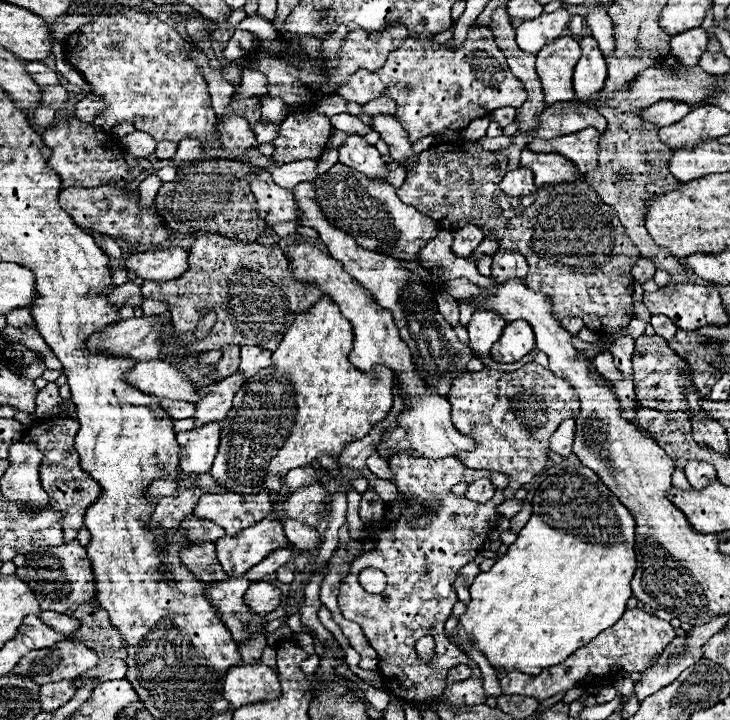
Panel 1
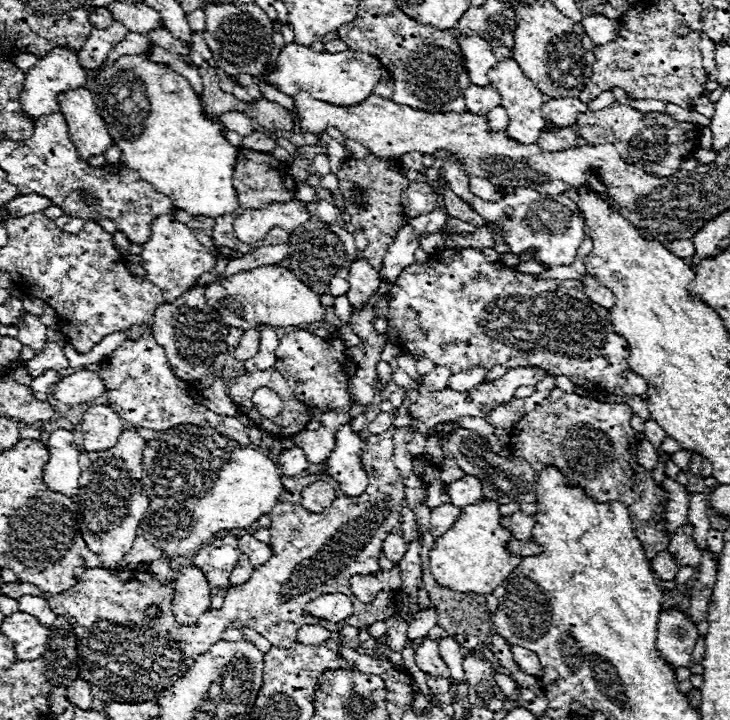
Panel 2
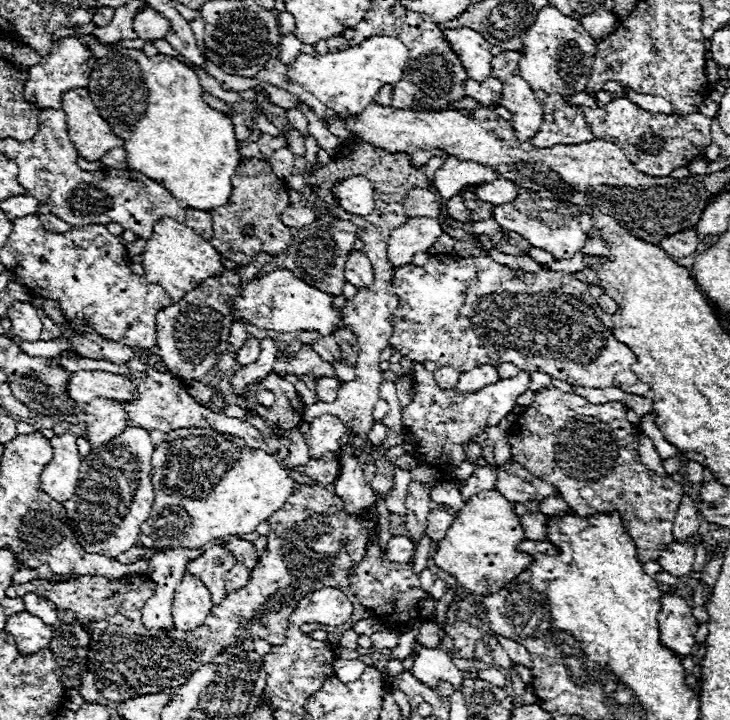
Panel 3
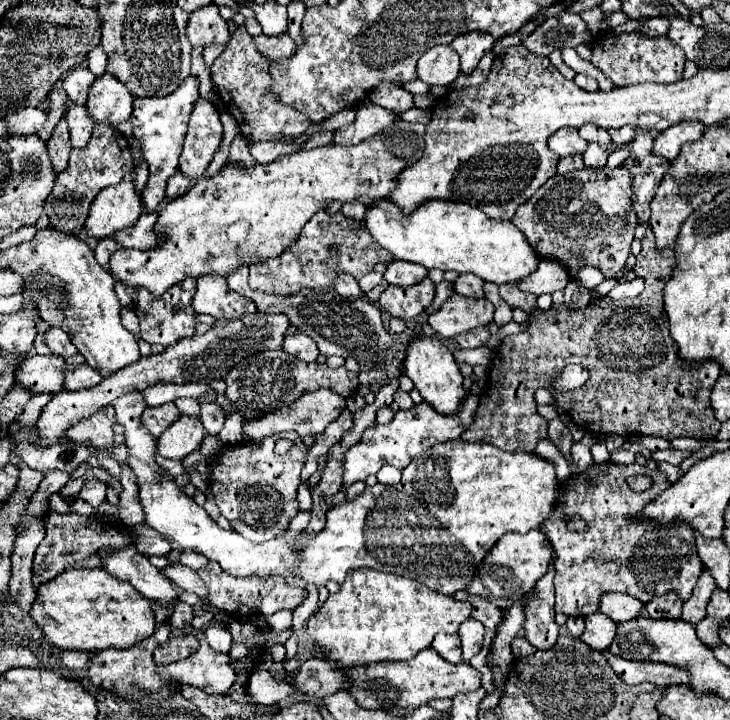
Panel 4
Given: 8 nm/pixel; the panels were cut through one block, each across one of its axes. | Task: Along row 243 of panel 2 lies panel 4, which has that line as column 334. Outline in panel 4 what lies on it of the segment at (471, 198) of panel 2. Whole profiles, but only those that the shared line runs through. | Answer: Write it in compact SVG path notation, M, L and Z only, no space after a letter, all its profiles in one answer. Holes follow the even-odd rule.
M130 392L118 400L112 402L116 410L116 420L126 428L126 446L128 446L128 466L134 470L140 486L140 502L144 506L146 524L158 530L164 536L170 536L182 550L194 548L200 554L204 554L208 560L218 562L220 568L232 576L246 578L246 576L298 576L306 580L308 584L326 586L328 580L334 580L338 584L344 582L348 572L358 568L374 568L382 572L400 574L412 580L422 582L434 592L440 594L454 594L458 590L464 590L472 576L476 566L482 562L486 552L500 540L504 532L518 532L526 534L528 530L540 528L540 524L550 516L552 508L556 508L558 498L558 480L556 480L556 466L542 456L528 454L528 452L506 452L492 444L484 442L464 442L460 438L448 440L444 444L436 444L436 448L430 448L424 452L424 456L418 456L412 460L408 468L402 470L402 480L396 486L366 486L362 494L358 494L354 500L336 504L326 514L326 528L320 532L302 530L294 544L302 540L304 534L308 534L308 542L298 550L294 544L288 544L282 536L274 540L274 544L262 542L252 544L246 538L242 538L234 530L222 530L216 526L216 522L206 514L202 506L198 506L192 498L188 498L184 492L178 490L174 480L170 476L158 474L158 464L154 462L156 456L156 440L152 440L150 432L142 426L140 416L146 408L146 402L140 392Z

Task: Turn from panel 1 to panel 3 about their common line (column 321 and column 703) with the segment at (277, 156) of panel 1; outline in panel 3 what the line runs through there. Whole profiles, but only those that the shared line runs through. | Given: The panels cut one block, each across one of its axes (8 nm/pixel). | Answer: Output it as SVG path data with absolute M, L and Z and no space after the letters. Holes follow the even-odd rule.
M614 98L604 108L586 108L584 114L586 114L586 122L592 126L592 134L598 140L616 144L620 150L624 150L630 162L636 162L636 158L640 158L658 164L658 166L638 166L644 174L650 176L668 176L674 168L686 166L692 160L700 158L704 150L712 144L712 136L710 136L712 118L700 112L678 116L678 118L664 114L646 116L646 112L638 108L634 102L630 102L628 98Z

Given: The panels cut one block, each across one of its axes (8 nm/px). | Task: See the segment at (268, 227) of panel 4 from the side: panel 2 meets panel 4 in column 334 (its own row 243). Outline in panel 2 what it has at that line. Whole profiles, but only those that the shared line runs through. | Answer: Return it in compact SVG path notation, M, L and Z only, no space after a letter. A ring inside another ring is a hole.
M170 214L158 216L150 226L150 232L152 234L140 252L140 266L146 270L146 280L164 292L166 302L174 302L196 282L200 274L214 268L214 254L194 238L194 232L186 224L178 222Z

